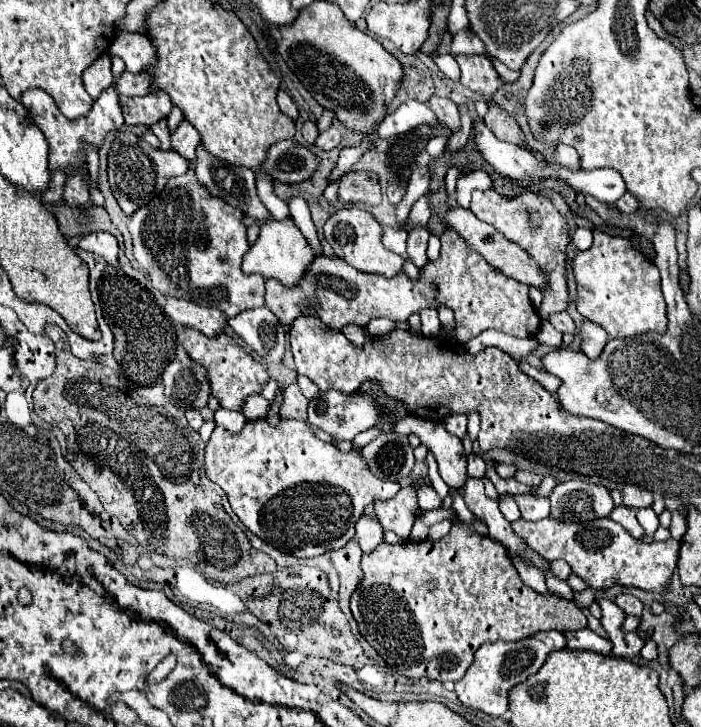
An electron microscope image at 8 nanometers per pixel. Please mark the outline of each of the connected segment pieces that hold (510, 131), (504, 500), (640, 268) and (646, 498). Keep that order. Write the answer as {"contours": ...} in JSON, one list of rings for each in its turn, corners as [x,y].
{"contours":[[[[489,102],[489,112],[483,118],[485,126],[503,142],[511,142],[511,144],[523,144],[523,132],[517,126],[515,118],[503,110],[501,106],[497,106],[495,102]]],[[[499,496],[499,510],[505,516],[505,520],[509,520],[509,522],[519,518],[519,508],[517,508],[517,502],[513,500],[513,496]]],[[[593,230],[593,246],[577,252],[577,310],[591,322],[603,326],[611,338],[637,336],[641,332],[665,332],[667,304],[661,292],[661,278],[655,264],[645,260],[629,240],[613,238]]],[[[625,486],[623,488],[623,504],[629,508],[647,508],[653,504],[653,494],[639,486]]]]}

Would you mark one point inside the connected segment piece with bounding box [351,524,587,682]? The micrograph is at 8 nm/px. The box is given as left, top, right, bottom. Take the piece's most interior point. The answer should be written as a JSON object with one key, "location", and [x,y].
{"location":[426,606]}

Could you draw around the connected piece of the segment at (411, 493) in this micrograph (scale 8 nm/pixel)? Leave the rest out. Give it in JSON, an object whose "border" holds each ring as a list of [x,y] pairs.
{"border":[[[415,484],[403,486],[395,498],[385,502],[375,502],[375,514],[383,528],[393,530],[401,540],[407,540],[415,522],[415,510],[417,510],[417,496],[415,496]]]}

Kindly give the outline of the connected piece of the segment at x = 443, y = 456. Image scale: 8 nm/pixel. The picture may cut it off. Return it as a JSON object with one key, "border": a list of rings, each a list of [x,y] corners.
{"border":[[[405,416],[395,422],[393,432],[399,436],[419,436],[419,440],[433,452],[439,474],[449,488],[463,488],[467,480],[467,458],[459,438],[451,436],[443,422],[425,420],[419,416]]]}

